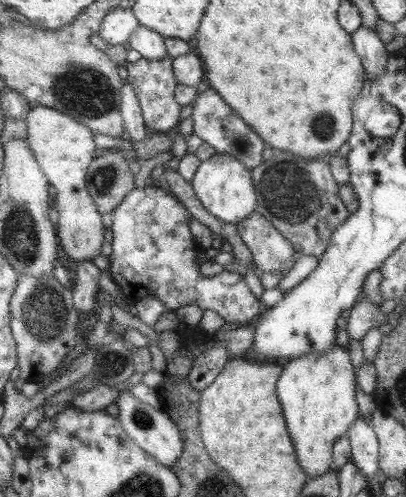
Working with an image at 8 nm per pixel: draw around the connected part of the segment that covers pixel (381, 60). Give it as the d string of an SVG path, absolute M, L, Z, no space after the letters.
M359 26L351 34L355 53L361 58L364 75L367 77L381 77L388 63L388 52L385 44L379 39L373 27Z

